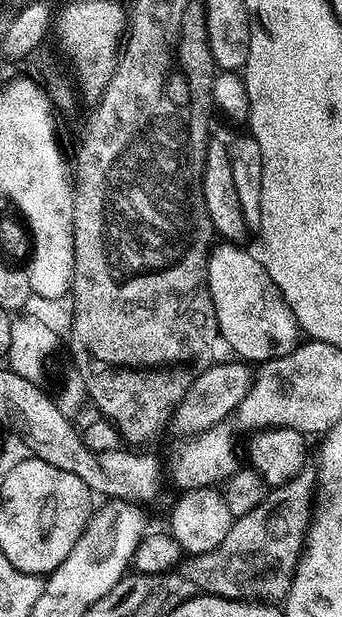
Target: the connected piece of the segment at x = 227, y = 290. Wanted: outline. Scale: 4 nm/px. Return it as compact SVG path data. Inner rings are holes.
M223 242L212 247L211 257L207 259L207 285L209 294L213 298L213 310L217 314L217 326L222 343L227 343L236 352L238 359L243 362L262 362L265 360L276 360L301 343L301 329L297 318L285 302L281 290L269 278L262 259L251 252L246 252L245 247L238 243Z

